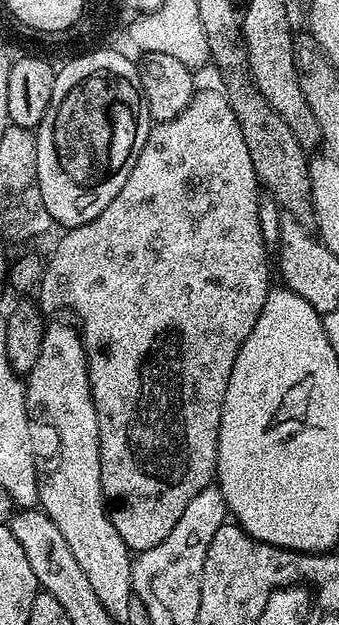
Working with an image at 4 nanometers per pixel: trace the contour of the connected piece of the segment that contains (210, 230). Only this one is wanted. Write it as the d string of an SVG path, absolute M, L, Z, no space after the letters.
M198 89L181 109L179 116L175 116L175 120L158 122L150 129L135 160L135 168L131 168L131 176L127 176L123 188L119 188L119 196L115 196L115 200L111 200L111 204L107 204L107 208L103 208L103 212L99 212L95 220L66 229L49 262L47 258L44 263L35 298L46 315L53 316L56 310L70 310L77 314L81 338L85 341L89 387L99 420L101 487L105 493L111 524L115 524L115 532L123 536L130 551L155 548L155 544L161 543L171 533L171 528L175 528L187 503L199 496L203 488L214 485L219 416L223 412L223 396L227 392L231 368L243 340L251 336L251 328L255 328L255 320L259 320L259 312L263 312L263 304L269 299L271 289L271 254L270 251L269 254L265 251L266 231L259 224L258 201L257 173L251 164L251 152L247 152L247 140L243 140L239 120L235 120L235 112L231 112L231 104L220 89Z

